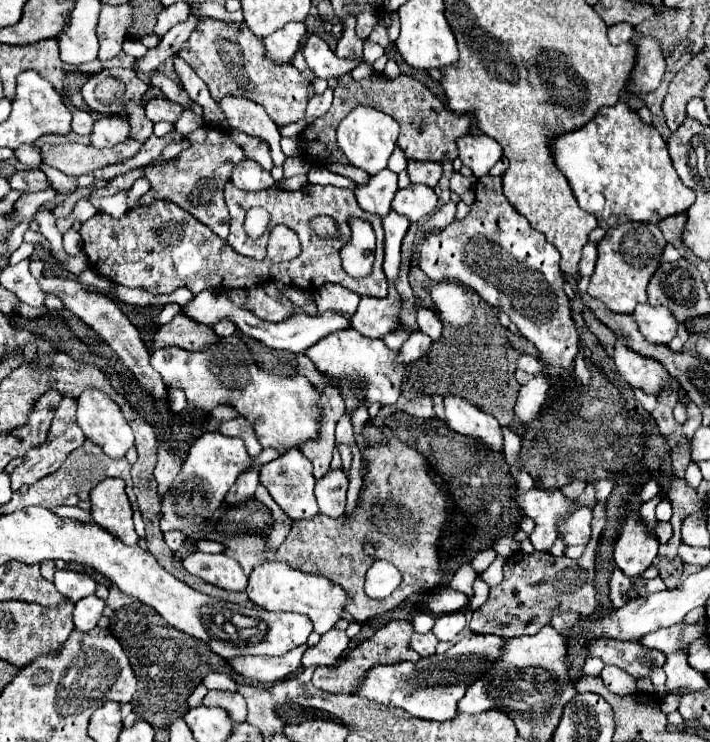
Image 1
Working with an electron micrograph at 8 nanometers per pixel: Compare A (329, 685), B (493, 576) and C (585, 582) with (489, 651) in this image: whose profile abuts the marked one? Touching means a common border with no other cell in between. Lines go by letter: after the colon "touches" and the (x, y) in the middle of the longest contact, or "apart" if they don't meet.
A: touches (383, 664)
B: apart
C: touches (489, 634)

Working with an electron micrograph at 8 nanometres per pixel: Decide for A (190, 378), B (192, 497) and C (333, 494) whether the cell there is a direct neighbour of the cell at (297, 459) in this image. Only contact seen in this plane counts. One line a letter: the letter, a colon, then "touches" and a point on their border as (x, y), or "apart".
A: touches (289, 449)
B: touches (270, 461)
C: touches (315, 497)

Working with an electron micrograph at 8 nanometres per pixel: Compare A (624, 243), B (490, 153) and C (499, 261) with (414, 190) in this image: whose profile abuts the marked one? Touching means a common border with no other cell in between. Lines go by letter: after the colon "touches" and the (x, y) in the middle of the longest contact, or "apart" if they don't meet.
A: apart
B: apart
C: apart

